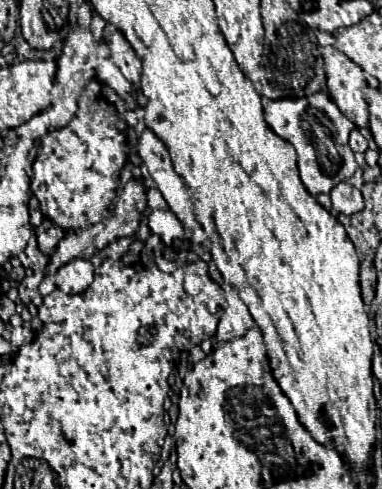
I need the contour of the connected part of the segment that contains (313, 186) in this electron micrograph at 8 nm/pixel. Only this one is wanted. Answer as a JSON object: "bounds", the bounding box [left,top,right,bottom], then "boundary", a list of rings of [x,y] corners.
{"bounds":[265,94,355,194],"boundary":[[[313,94],[309,98],[297,100],[271,100],[265,106],[265,120],[279,138],[289,142],[297,150],[301,182],[305,184],[309,194],[329,194],[335,184],[347,180],[353,174],[355,162],[351,150],[347,148],[349,130],[353,128],[353,124],[339,112],[339,108],[329,102],[325,94]]]}

